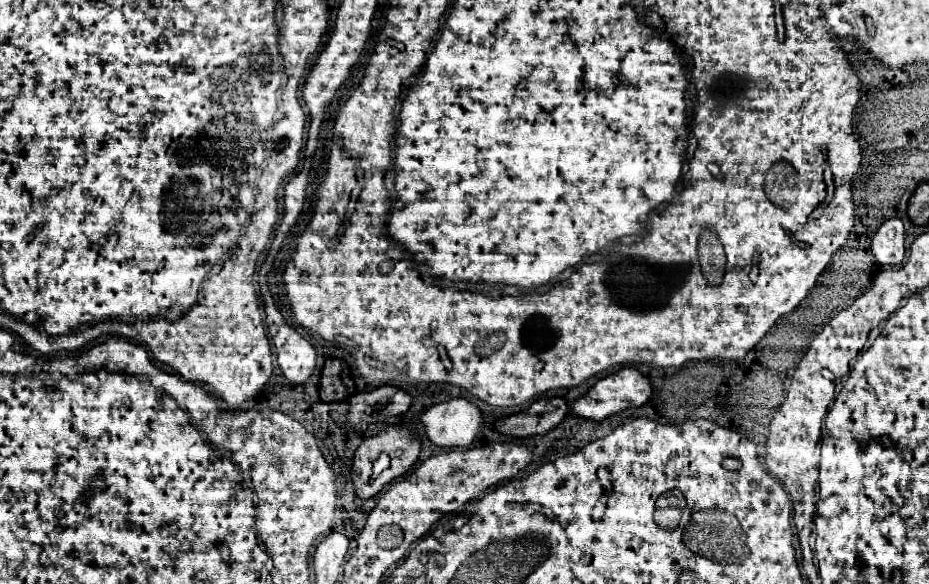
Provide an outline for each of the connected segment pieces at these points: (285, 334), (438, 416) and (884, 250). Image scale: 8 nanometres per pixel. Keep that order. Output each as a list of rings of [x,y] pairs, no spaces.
[[[269,289],[263,293],[265,299],[265,321],[269,327],[269,335],[277,349],[277,361],[283,371],[283,375],[291,383],[305,383],[317,365],[317,351],[315,347],[301,337],[281,315],[279,307],[273,301],[273,295]]]
[[[463,397],[437,403],[421,417],[425,435],[441,447],[471,447],[483,429],[483,419],[483,411]]]
[[[887,219],[871,239],[871,253],[881,265],[899,265],[905,257],[903,221]]]

